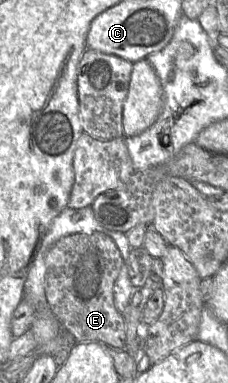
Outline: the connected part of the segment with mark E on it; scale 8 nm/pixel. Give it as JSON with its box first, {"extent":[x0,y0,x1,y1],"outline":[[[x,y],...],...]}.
{"extent":[45,233,126,349],"outline":[[[103,233],[71,234],[59,239],[45,256],[45,292],[47,303],[61,324],[76,343],[99,342],[112,349],[126,346],[125,321],[114,304],[114,284],[123,265],[123,258],[114,241]]]}

